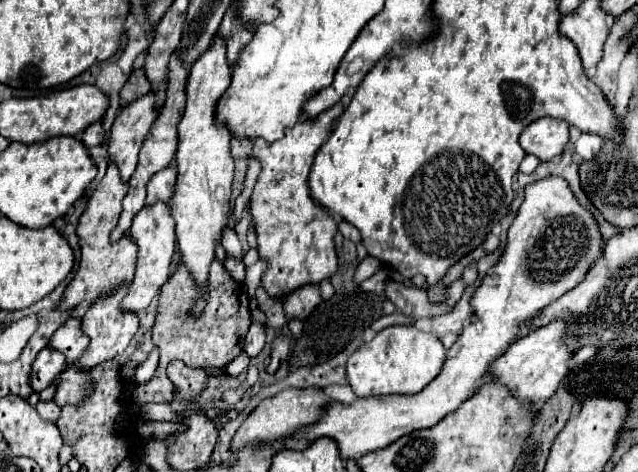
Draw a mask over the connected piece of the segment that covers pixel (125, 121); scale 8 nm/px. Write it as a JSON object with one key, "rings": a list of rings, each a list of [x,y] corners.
{"rings":[[[149,91],[135,103],[129,103],[121,109],[119,117],[111,127],[109,139],[109,159],[119,167],[121,177],[129,179],[137,167],[139,151],[149,135],[153,123],[159,117],[159,109],[155,107],[155,93]]]}

